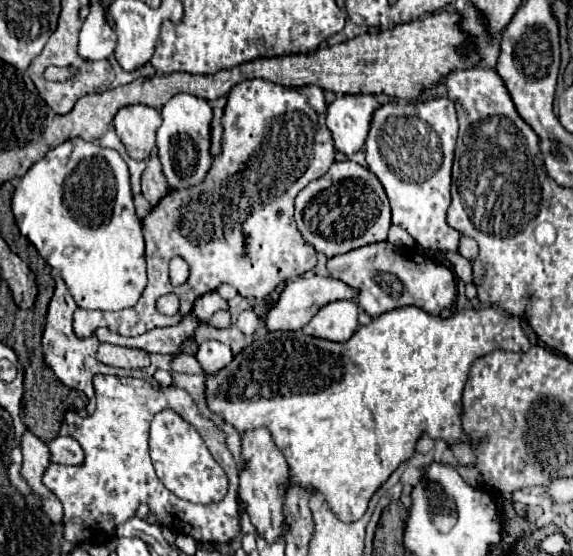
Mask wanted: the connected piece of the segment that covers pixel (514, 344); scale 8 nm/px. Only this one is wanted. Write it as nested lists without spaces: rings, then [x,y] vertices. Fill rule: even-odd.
[[[399,307],[393,311],[387,311],[379,317],[375,317],[369,325],[361,325],[355,335],[345,341],[345,343],[333,343],[333,341],[325,341],[325,339],[317,339],[317,337],[309,337],[303,335],[301,331],[275,331],[275,333],[267,333],[265,337],[257,339],[255,343],[251,343],[247,349],[243,349],[239,355],[233,357],[231,365],[227,365],[225,369],[221,369],[215,375],[207,377],[207,403],[209,409],[213,413],[219,413],[227,423],[231,423],[239,433],[247,431],[247,429],[257,429],[257,427],[267,427],[273,433],[275,443],[279,445],[279,449],[285,453],[285,459],[289,463],[289,481],[291,483],[299,483],[303,487],[311,487],[315,491],[321,491],[327,499],[327,505],[333,509],[333,513],[341,519],[341,521],[357,521],[365,515],[367,511],[367,503],[369,499],[375,495],[375,491],[391,477],[391,473],[405,461],[409,461],[415,453],[415,443],[419,441],[421,435],[429,435],[433,441],[443,439],[449,447],[457,445],[457,443],[471,443],[471,435],[463,431],[463,423],[461,423],[461,413],[463,413],[463,403],[461,403],[461,395],[463,395],[463,387],[465,381],[469,377],[471,365],[483,357],[489,355],[493,351],[513,351],[513,353],[521,353],[527,351],[527,337],[523,333],[523,323],[527,323],[527,317],[519,317],[519,315],[509,315],[509,313],[501,313],[497,315],[497,309],[487,307],[487,309],[465,309],[461,313],[455,313],[447,319],[439,317],[439,315],[431,315],[419,307]]]

